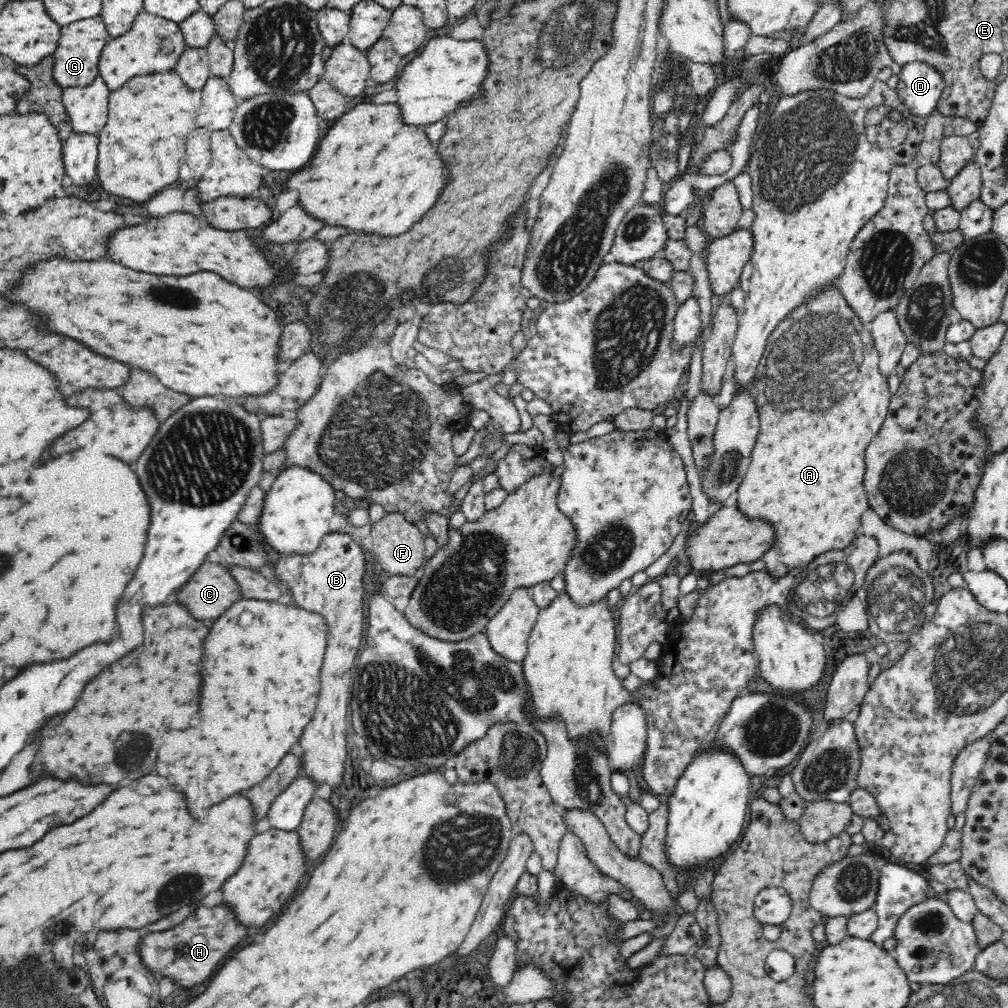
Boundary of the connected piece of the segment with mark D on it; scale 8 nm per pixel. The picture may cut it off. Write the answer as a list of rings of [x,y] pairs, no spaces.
[[[910,62],[899,66],[896,92],[903,106],[913,115],[928,118],[945,92],[939,71],[928,64]]]

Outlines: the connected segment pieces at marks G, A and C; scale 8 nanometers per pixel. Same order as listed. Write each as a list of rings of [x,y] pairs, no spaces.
[[[101,16],[94,18],[86,18],[82,22],[74,22],[70,26],[62,28],[62,36],[60,36],[60,44],[56,48],[54,56],[54,74],[55,82],[62,88],[68,87],[85,87],[99,77],[97,68],[98,58],[102,48],[106,46],[106,42],[110,40],[106,25]]]
[[[835,287],[824,289],[809,301],[801,304],[794,310],[794,314],[790,314],[786,320],[778,324],[774,332],[767,339],[765,353],[762,354],[762,358],[758,362],[751,384],[746,387],[752,393],[752,397],[755,398],[760,426],[758,426],[758,438],[756,438],[754,448],[752,449],[746,476],[737,490],[736,504],[744,517],[768,522],[773,527],[773,530],[775,530],[775,544],[771,546],[761,559],[764,562],[765,571],[770,573],[772,579],[784,578],[790,571],[798,568],[803,568],[801,572],[798,572],[798,576],[807,576],[814,573],[819,566],[832,565],[834,564],[834,560],[830,560],[830,558],[828,558],[828,562],[822,560],[818,566],[816,566],[814,560],[818,556],[824,556],[826,552],[846,550],[857,538],[856,532],[858,531],[858,527],[861,526],[862,515],[868,508],[871,508],[863,485],[865,450],[884,424],[891,402],[887,380],[882,377],[878,366],[878,349],[874,347],[874,341],[872,340],[872,335],[867,324],[859,320],[859,317],[850,309],[848,303],[846,303],[846,299],[842,297],[842,293]]]
[[[204,561],[170,600],[180,603],[198,620],[210,620],[224,614],[240,596],[234,577],[219,563]]]

